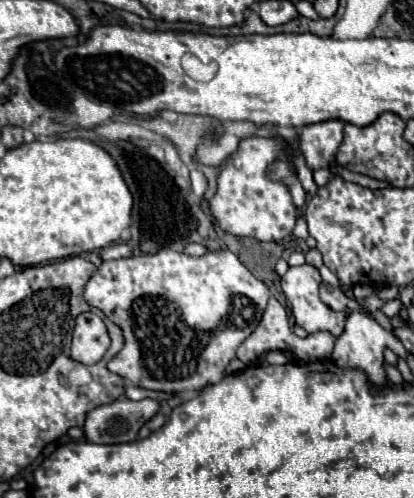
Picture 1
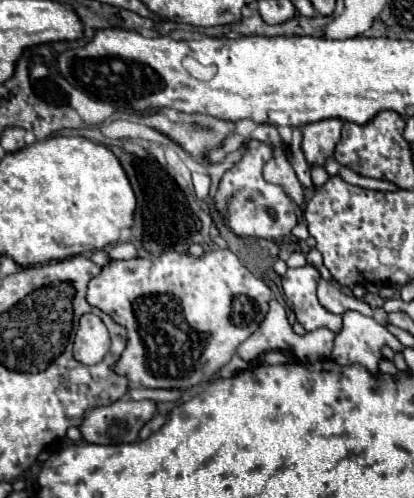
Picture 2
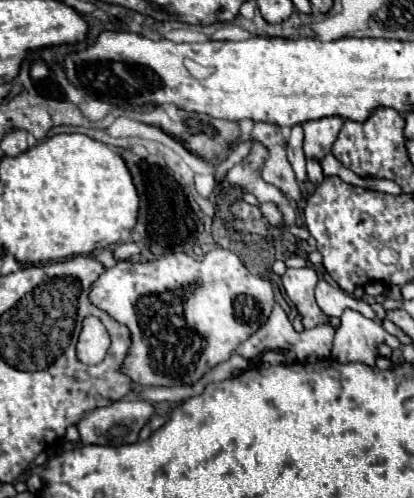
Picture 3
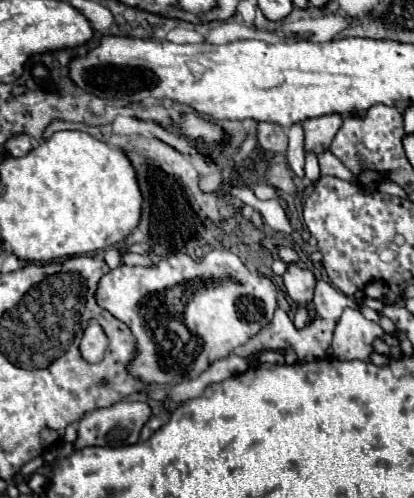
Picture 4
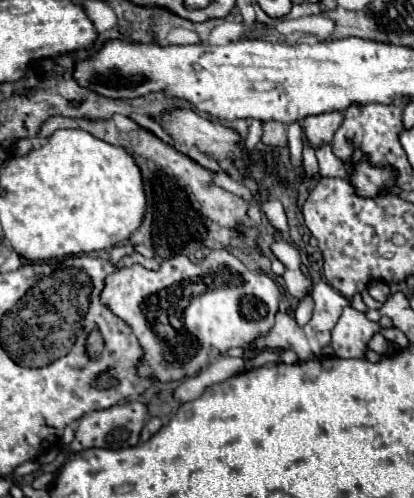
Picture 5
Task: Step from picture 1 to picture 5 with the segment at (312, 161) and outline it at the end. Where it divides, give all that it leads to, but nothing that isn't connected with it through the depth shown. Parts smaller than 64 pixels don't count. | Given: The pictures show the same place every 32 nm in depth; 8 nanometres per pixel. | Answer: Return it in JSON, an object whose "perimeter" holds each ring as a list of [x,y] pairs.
{"perimeter":[[[326,112],[320,116],[308,116],[302,120],[302,128],[306,134],[306,142],[312,148],[320,148],[324,144],[332,142],[332,136],[340,128],[344,120],[342,112]]]}

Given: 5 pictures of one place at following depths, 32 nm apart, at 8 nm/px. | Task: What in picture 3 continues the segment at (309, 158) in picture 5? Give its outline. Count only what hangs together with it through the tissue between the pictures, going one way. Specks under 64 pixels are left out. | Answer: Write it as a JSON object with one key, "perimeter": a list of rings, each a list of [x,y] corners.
{"perimeter":[[[307,160],[306,163],[307,169],[307,182],[300,182],[300,189],[304,195],[310,193],[310,188],[316,187],[315,185],[320,184],[324,179],[324,174],[319,162],[316,160]]]}

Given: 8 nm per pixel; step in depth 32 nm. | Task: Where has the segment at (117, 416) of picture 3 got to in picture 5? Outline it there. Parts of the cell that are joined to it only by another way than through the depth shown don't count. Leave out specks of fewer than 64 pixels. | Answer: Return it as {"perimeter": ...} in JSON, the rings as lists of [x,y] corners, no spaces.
{"perimeter":[[[126,402],[126,404],[116,404],[106,410],[96,410],[90,412],[88,416],[80,418],[78,428],[76,428],[76,438],[70,444],[72,452],[84,450],[84,448],[126,448],[126,446],[136,446],[140,440],[140,430],[148,418],[148,408],[142,402]]]}

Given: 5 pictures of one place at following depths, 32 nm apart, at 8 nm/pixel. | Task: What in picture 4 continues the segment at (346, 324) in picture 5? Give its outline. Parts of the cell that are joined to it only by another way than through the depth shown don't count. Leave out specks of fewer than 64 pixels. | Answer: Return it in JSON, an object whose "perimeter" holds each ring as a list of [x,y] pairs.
{"perimeter":[[[346,308],[336,324],[332,354],[338,360],[364,360],[370,362],[372,342],[376,338],[386,338],[388,334],[380,324],[366,320],[358,310]]]}

